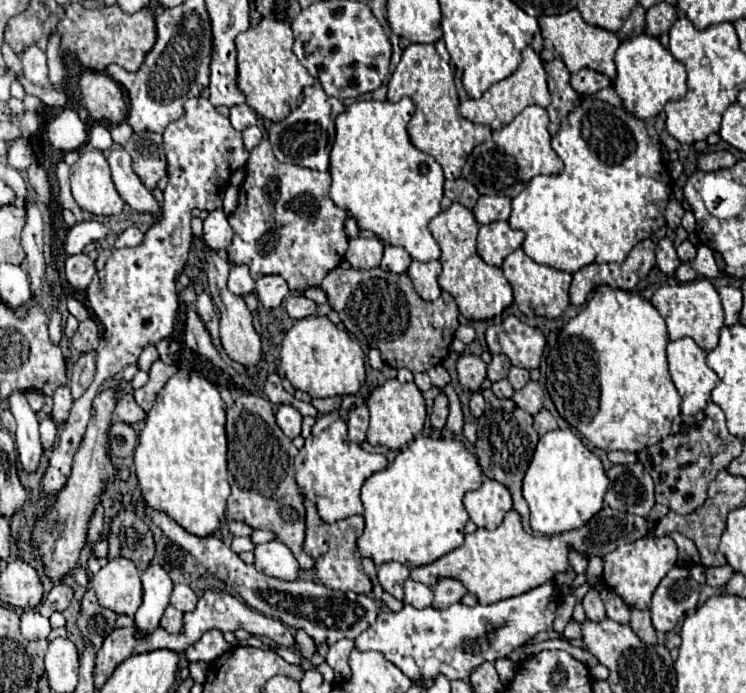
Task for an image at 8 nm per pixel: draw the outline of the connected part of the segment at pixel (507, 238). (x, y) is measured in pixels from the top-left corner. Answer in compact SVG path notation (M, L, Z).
M508 222L484 224L480 226L476 240L478 256L490 266L502 266L504 258L522 246L524 236L522 230L512 230Z

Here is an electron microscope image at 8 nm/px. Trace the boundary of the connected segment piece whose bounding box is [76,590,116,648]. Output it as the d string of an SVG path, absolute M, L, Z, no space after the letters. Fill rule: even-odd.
M88 590L82 598L82 608L78 612L76 626L82 632L82 636L94 646L100 648L104 638L114 630L116 614L112 610L106 610L98 604L94 590Z

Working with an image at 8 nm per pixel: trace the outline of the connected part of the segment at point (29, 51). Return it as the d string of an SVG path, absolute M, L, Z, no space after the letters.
M30 46L20 54L20 58L22 58L26 80L30 80L36 86L46 86L48 84L46 52L42 52L38 46Z

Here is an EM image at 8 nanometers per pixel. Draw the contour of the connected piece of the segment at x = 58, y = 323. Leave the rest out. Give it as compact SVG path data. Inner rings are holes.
M55 310L50 316L48 330L50 340L52 340L54 344L60 344L60 338L62 338L63 334L63 325L61 315L57 310Z

